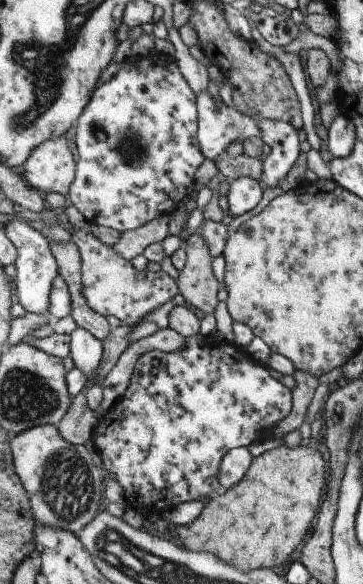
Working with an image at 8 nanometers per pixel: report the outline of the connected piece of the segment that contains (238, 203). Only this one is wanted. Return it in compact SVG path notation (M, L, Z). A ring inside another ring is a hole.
M242 177L230 182L226 195L229 203L229 218L242 216L242 214L254 210L262 202L262 194L264 194L264 190L258 179Z

